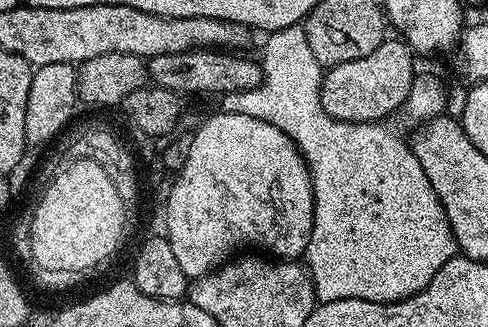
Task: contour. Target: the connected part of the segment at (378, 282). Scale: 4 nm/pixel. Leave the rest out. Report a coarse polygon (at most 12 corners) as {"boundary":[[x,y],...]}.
{"boundary":[[304,24],[220,98],[313,180],[318,302],[422,293],[457,241],[409,142],[335,121]]}

